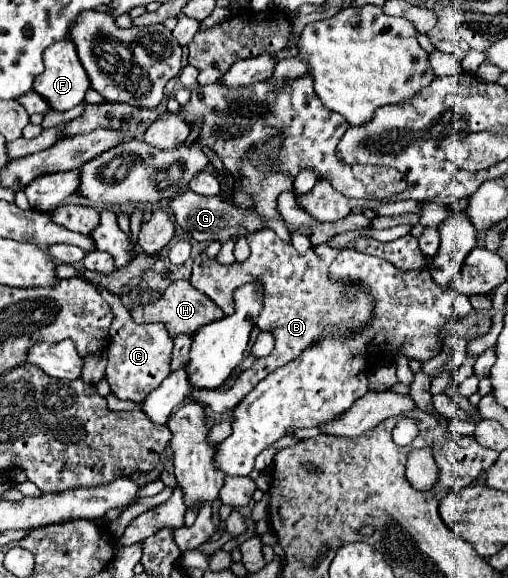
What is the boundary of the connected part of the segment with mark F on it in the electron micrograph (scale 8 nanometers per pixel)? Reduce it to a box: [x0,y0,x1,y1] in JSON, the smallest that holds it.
[32,38,90,112]

